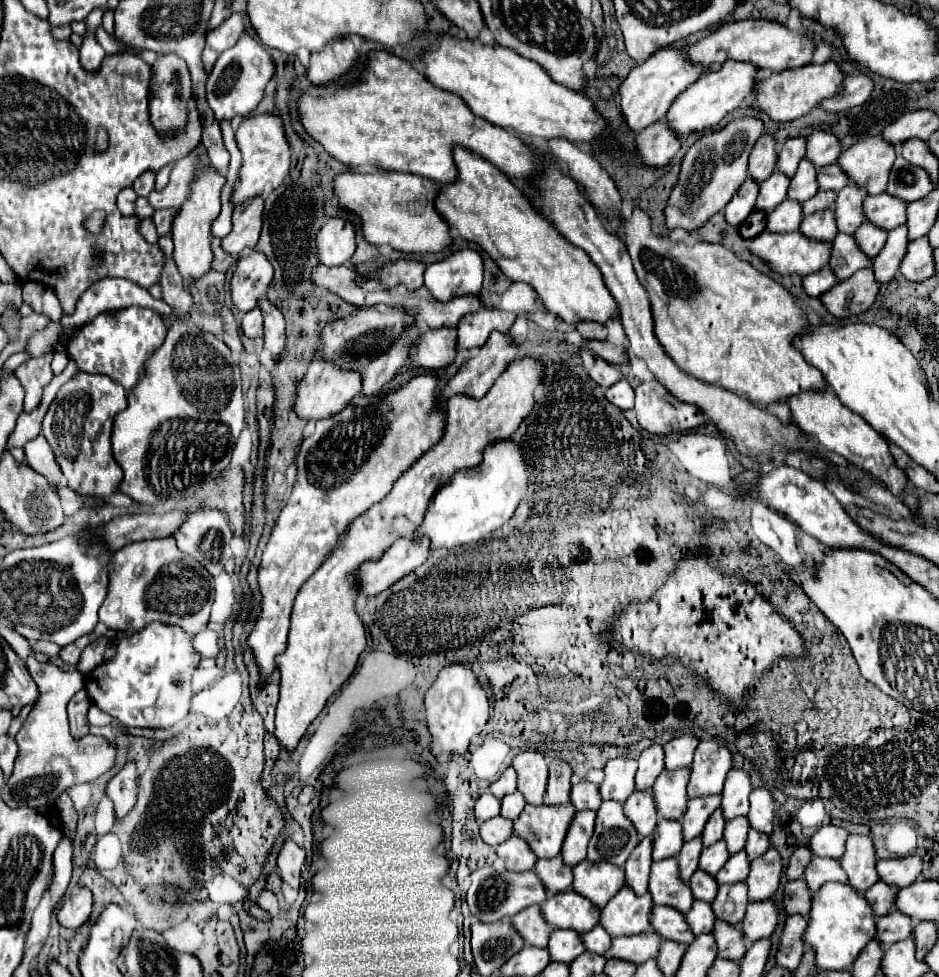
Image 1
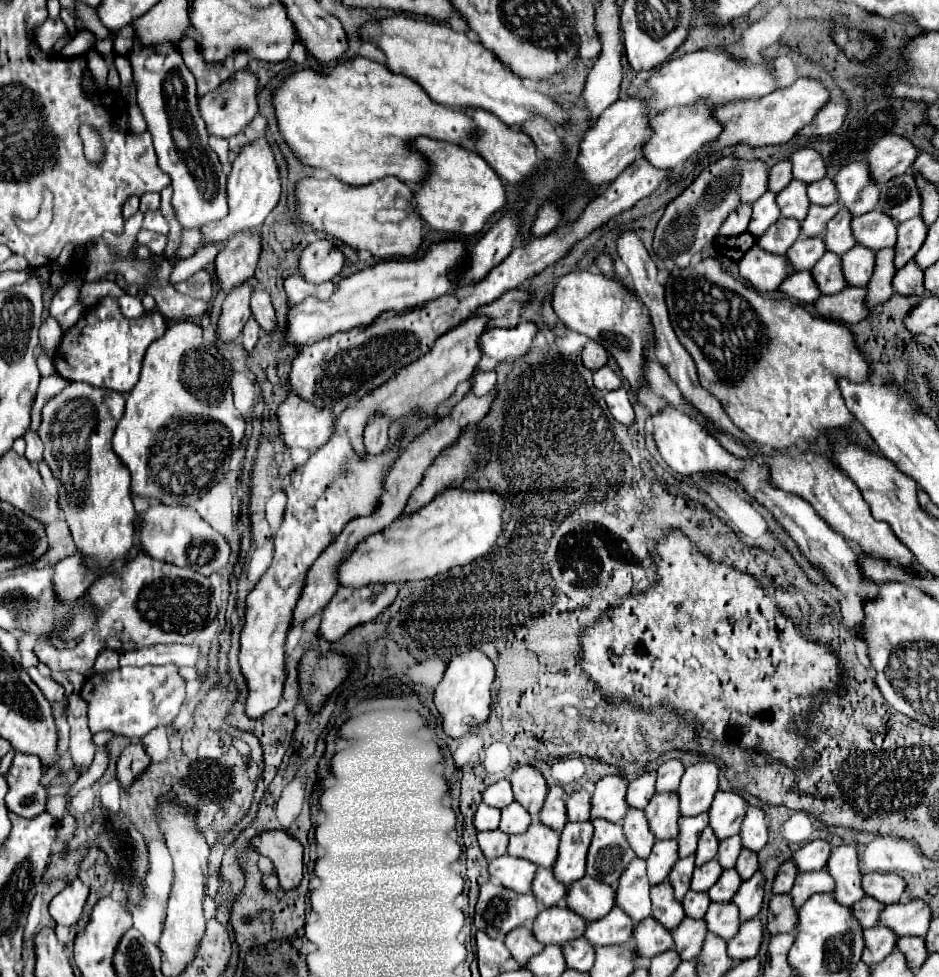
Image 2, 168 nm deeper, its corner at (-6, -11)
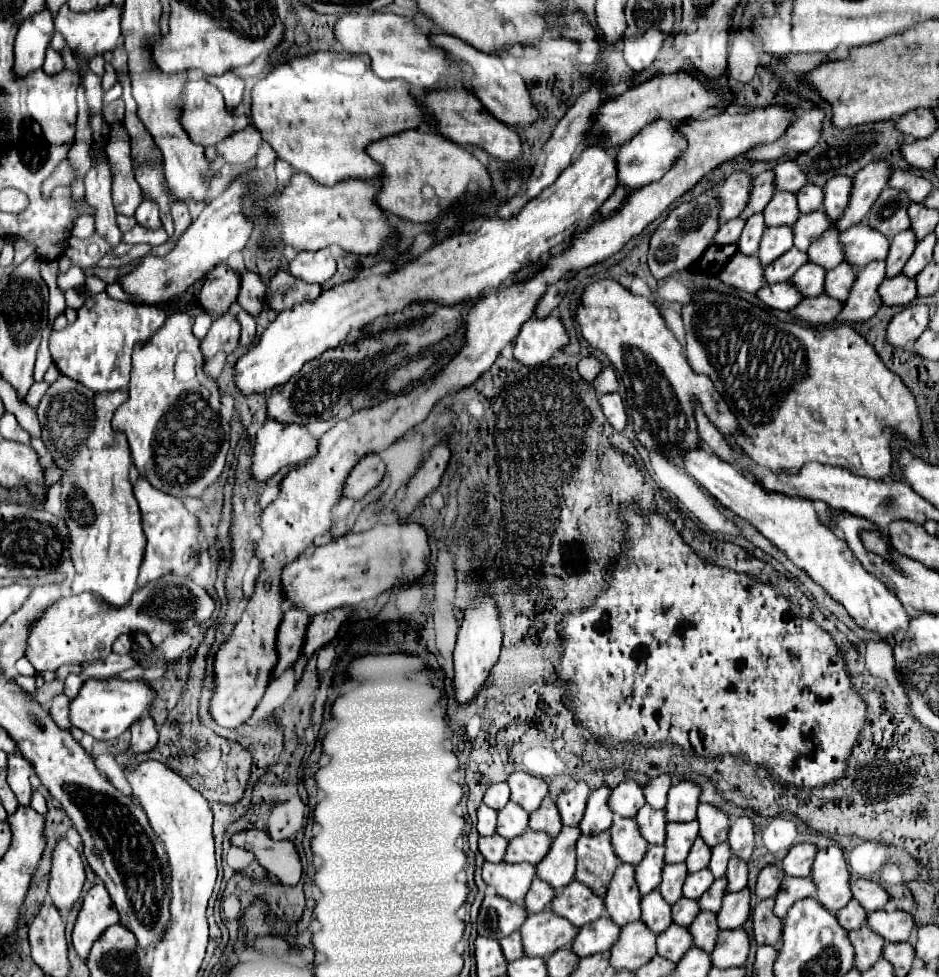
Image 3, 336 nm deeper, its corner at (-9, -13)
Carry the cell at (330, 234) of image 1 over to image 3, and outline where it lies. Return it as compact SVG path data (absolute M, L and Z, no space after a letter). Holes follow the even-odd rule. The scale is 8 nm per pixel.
M323 248L317 252L303 250L289 262L289 272L311 284L327 282L335 274L335 270L337 270L337 264L329 248Z

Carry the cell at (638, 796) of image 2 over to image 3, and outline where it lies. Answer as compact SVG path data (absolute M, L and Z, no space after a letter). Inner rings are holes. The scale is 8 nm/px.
M631 780L621 782L611 790L611 796L607 802L609 802L611 812L615 812L623 818L633 818L637 814L637 810L645 804L643 788Z

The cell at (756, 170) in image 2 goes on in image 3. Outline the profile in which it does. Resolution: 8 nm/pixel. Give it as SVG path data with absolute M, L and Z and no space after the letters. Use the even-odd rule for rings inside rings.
M733 172L731 176L727 176L723 180L721 186L715 188L715 196L719 198L719 222L727 222L731 218L737 218L749 198L749 190L751 190L751 176L747 176L745 172Z

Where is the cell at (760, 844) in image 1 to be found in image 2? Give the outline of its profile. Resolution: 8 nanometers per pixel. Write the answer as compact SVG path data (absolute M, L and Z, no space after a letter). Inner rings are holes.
M742 850L736 862L736 870L744 880L748 880L758 870L758 854L752 850Z

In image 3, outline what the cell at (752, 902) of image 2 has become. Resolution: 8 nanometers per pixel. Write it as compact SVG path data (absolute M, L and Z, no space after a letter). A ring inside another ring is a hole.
M741 890L735 894L727 894L723 898L721 910L717 912L717 924L719 930L735 930L741 928L743 922L749 918L751 906L749 906L749 890Z

